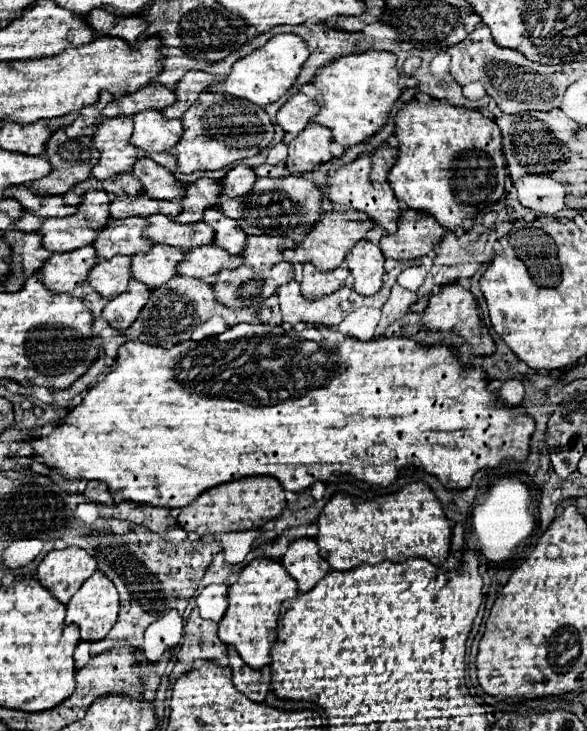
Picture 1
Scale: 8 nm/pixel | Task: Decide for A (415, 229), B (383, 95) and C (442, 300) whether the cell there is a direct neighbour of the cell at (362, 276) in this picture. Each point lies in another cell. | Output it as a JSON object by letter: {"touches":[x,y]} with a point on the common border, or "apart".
{"A":{"touches":[381,250]},"B":"apart","C":"apart"}

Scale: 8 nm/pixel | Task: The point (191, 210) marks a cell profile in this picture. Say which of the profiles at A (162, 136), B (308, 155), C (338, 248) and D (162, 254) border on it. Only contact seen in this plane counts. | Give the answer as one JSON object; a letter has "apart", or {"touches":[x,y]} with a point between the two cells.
{"A":"apart","B":"apart","C":"apart","D":"apart"}

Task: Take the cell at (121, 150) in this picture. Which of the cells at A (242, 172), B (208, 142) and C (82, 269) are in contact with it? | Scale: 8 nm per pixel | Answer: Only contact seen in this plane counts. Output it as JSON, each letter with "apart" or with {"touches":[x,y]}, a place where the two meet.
{"A":"apart","B":"apart","C":"apart"}

